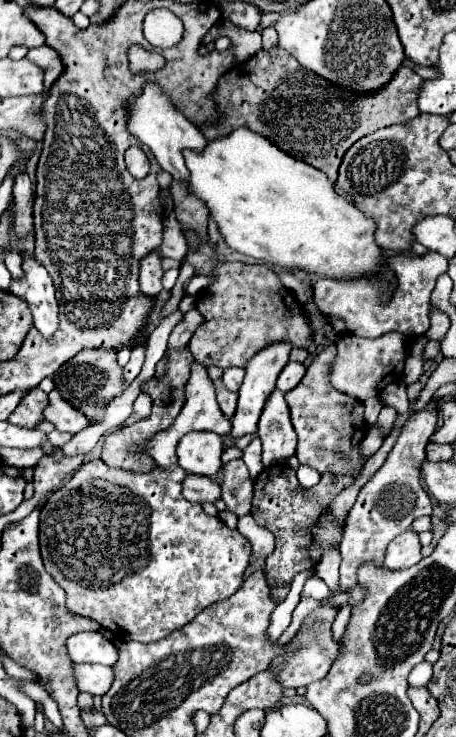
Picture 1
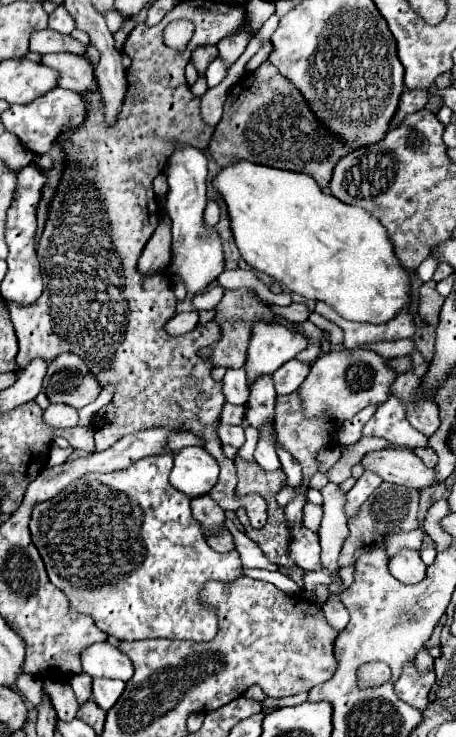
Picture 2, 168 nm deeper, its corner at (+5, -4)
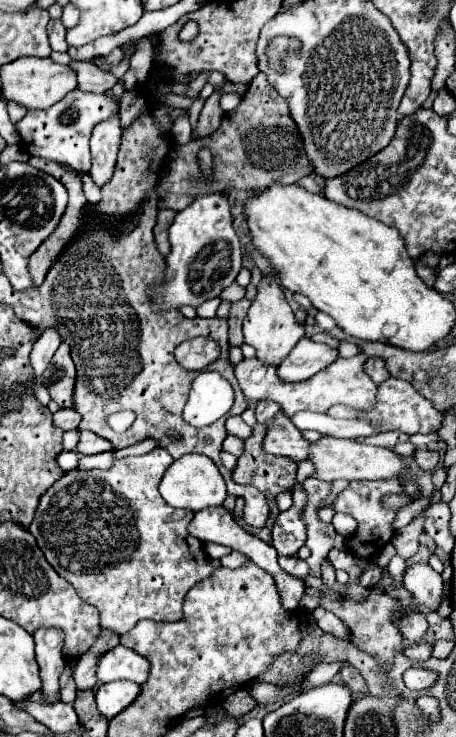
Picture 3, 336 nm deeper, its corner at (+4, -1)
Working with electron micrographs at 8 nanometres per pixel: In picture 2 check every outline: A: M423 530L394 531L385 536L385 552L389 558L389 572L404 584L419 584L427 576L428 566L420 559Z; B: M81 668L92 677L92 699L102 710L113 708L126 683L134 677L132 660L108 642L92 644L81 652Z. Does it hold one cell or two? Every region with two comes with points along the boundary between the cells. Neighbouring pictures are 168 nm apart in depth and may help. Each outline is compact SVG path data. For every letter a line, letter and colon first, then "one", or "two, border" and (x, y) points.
A: two, border (418, 550), (404, 548), (389, 558)
B: two, border (93, 679), (109, 677), (121, 679), (125, 683)

